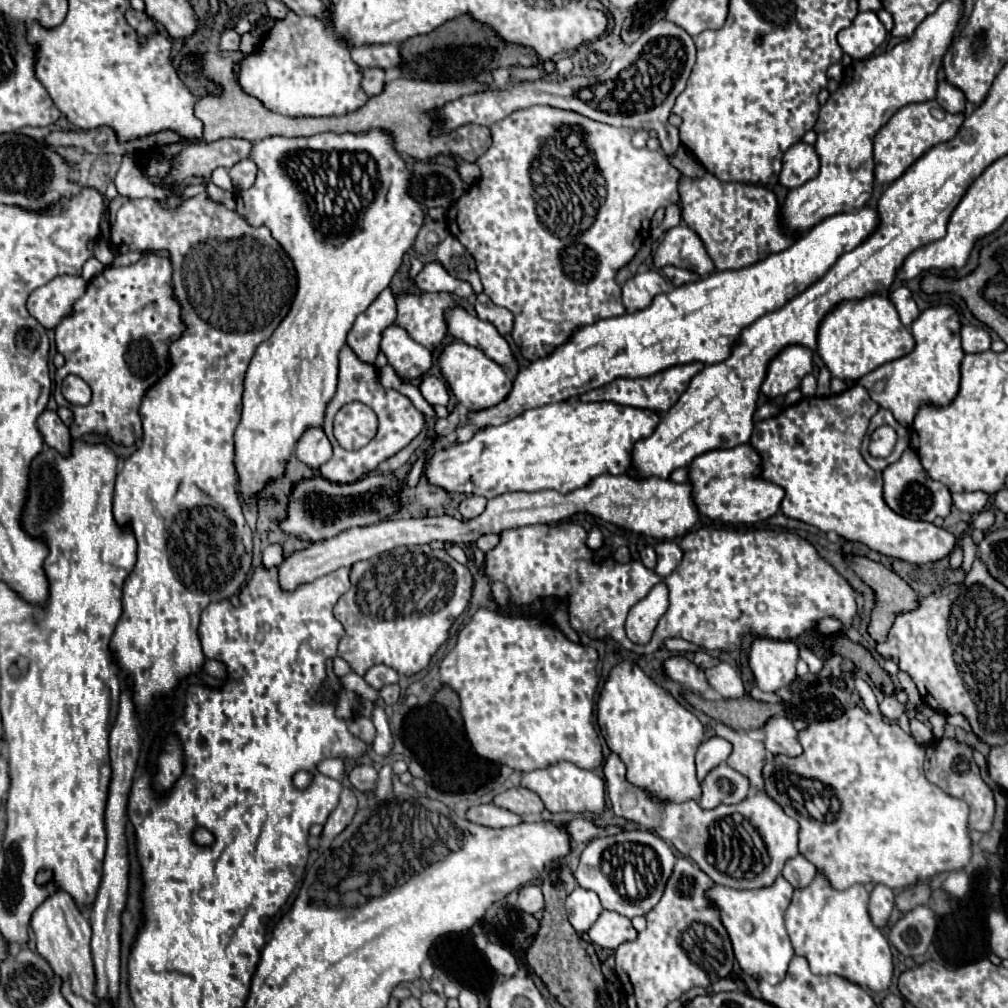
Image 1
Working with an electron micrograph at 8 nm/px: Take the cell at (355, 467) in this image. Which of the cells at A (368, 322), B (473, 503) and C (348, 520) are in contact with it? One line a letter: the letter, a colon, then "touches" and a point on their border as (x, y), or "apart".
A: touches (357, 356)
B: apart
C: touches (343, 483)

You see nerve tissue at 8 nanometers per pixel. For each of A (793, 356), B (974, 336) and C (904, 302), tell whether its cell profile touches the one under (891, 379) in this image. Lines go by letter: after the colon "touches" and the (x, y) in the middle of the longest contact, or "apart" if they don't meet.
A: apart
B: touches (960, 340)
C: touches (914, 318)

